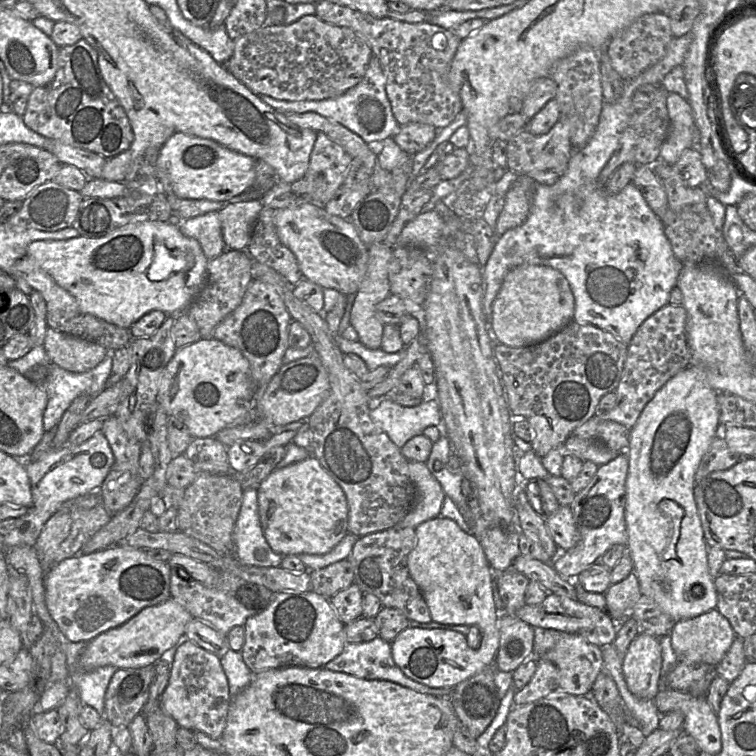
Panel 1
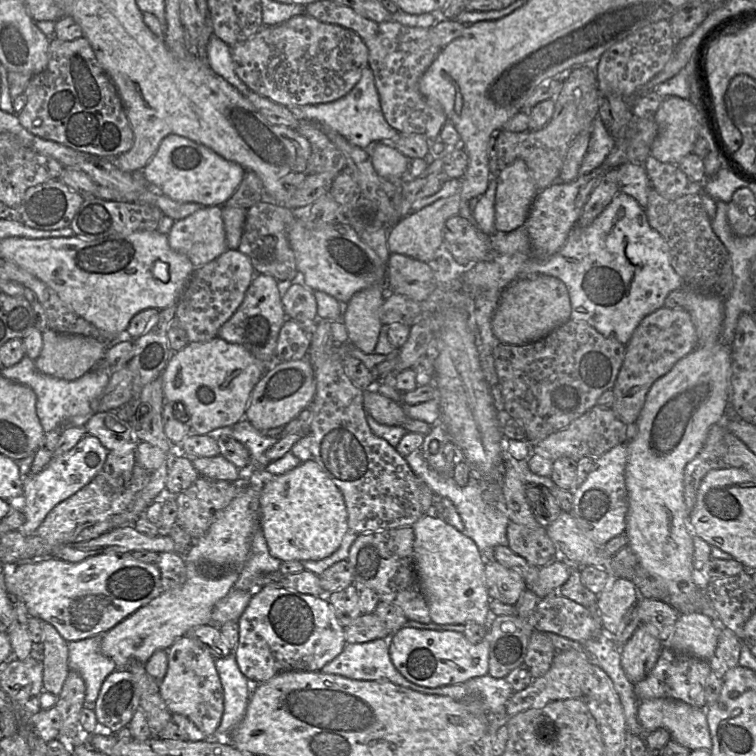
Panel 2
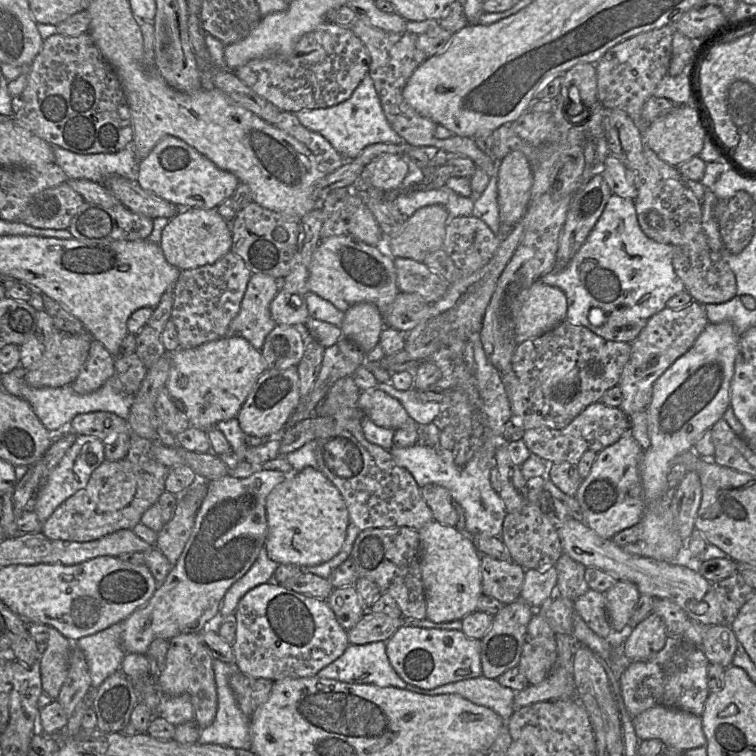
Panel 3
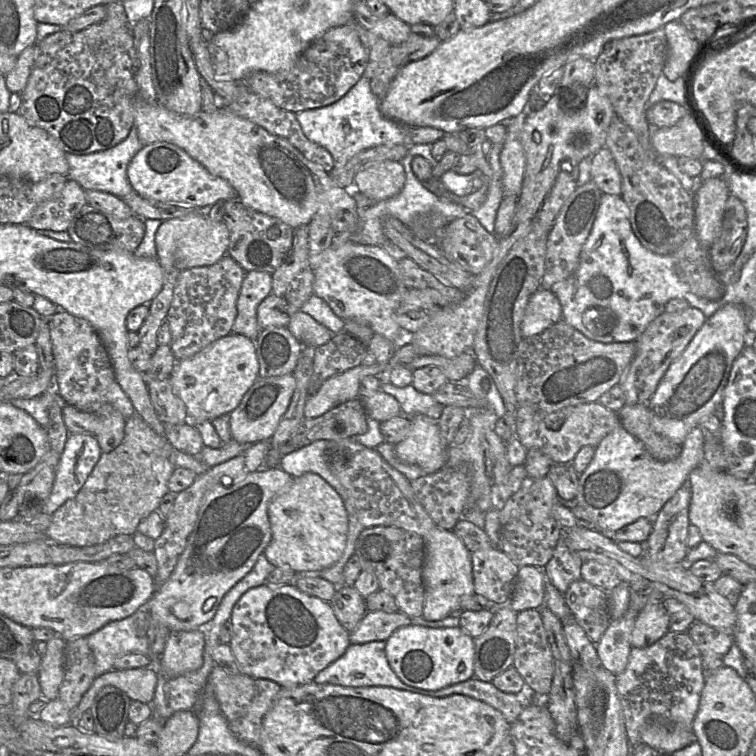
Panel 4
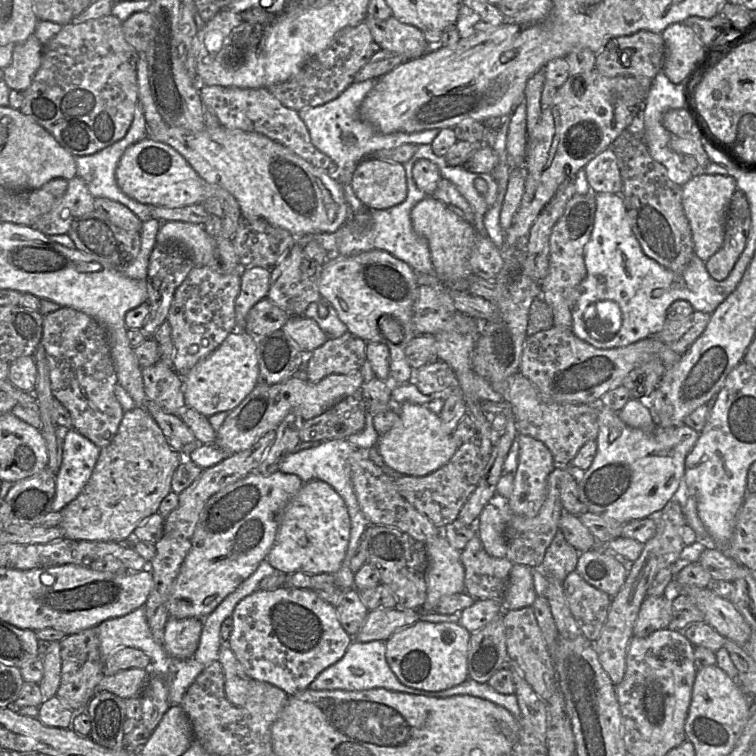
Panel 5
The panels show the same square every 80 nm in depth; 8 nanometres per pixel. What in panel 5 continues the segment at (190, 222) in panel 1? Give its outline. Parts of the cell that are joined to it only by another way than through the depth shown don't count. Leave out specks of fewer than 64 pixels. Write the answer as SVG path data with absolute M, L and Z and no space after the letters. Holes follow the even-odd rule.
M165 221L160 225L156 235L156 243L177 242L185 247L195 266L206 266L213 259L216 240L204 229L204 225Z

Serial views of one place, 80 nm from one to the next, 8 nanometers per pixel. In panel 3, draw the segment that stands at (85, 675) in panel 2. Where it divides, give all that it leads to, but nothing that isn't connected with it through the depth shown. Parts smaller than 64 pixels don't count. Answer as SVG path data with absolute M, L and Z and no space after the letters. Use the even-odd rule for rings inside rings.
M117 623L73 642L73 645L80 648L86 657L93 691L120 669L125 656L120 646L122 631L123 623Z

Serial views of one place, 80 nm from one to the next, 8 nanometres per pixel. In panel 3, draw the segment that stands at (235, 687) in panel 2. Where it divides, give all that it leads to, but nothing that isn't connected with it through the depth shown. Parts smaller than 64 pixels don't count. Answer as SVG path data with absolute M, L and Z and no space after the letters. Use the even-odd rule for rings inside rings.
M213 659L218 708L213 723L201 729L197 743L216 744L250 751L250 718L245 716L239 708L229 686L232 665L234 664L226 664Z

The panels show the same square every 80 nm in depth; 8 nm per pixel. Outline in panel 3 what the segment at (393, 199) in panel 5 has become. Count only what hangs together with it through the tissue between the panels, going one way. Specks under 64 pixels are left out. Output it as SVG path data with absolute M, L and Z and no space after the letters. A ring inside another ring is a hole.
M383 154L363 169L363 175L378 189L387 193L399 191L408 172L408 164L402 155Z

